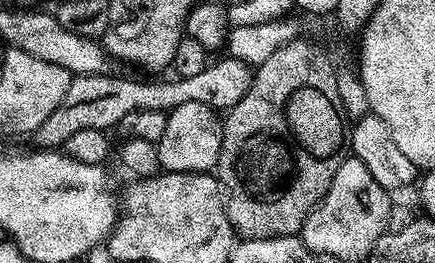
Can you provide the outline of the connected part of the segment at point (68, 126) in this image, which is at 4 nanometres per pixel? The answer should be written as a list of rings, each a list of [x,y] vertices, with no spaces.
[[[227,55],[225,59],[215,59],[193,78],[125,80],[122,76],[108,76],[109,74],[75,75],[68,86],[68,94],[64,94],[64,99],[60,101],[60,106],[56,106],[52,115],[32,133],[33,147],[38,150],[58,150],[66,145],[72,134],[80,134],[80,130],[106,132],[113,124],[114,127],[121,125],[124,114],[144,110],[169,113],[184,102],[204,103],[215,110],[232,109],[238,105],[240,98],[244,98],[244,94],[248,94],[254,81],[254,68],[232,55]]]

